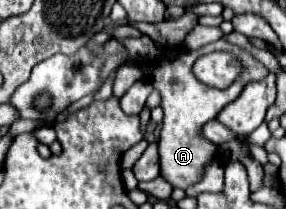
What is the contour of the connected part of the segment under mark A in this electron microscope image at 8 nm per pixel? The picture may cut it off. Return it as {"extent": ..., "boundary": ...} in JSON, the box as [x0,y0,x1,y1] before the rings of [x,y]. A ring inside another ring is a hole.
{"extent":[149,40,269,188],"boundary":[[[219,40],[213,44],[205,44],[199,50],[179,50],[179,54],[175,58],[169,58],[169,52],[161,52],[159,60],[155,60],[151,64],[151,72],[149,72],[149,80],[153,84],[153,88],[161,94],[161,108],[163,108],[163,130],[158,141],[160,175],[171,184],[171,186],[179,186],[179,188],[187,188],[191,184],[195,184],[201,174],[205,164],[209,164],[215,156],[217,156],[217,148],[215,144],[207,142],[201,138],[201,126],[213,118],[217,118],[217,114],[233,100],[237,100],[245,88],[245,84],[249,84],[251,80],[263,80],[269,74],[269,70],[257,60],[253,58],[247,50],[229,44],[227,40]],[[215,50],[223,50],[223,52],[233,52],[241,58],[245,72],[239,80],[235,80],[229,88],[225,90],[217,90],[217,88],[209,88],[205,86],[201,80],[197,80],[197,76],[193,74],[193,64],[197,58],[201,58],[203,54],[215,52]]]}

